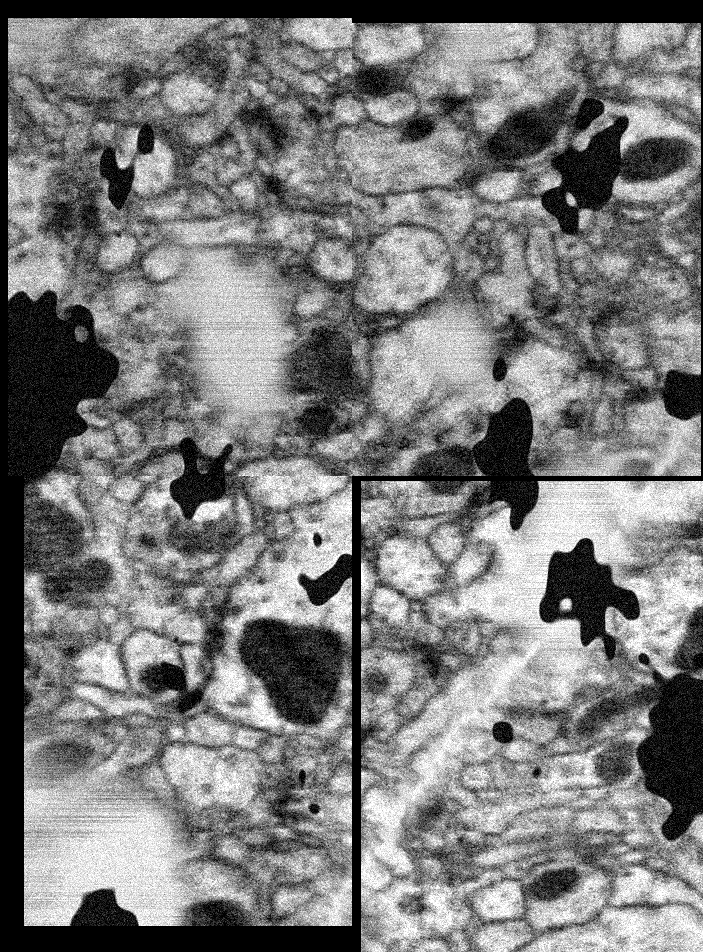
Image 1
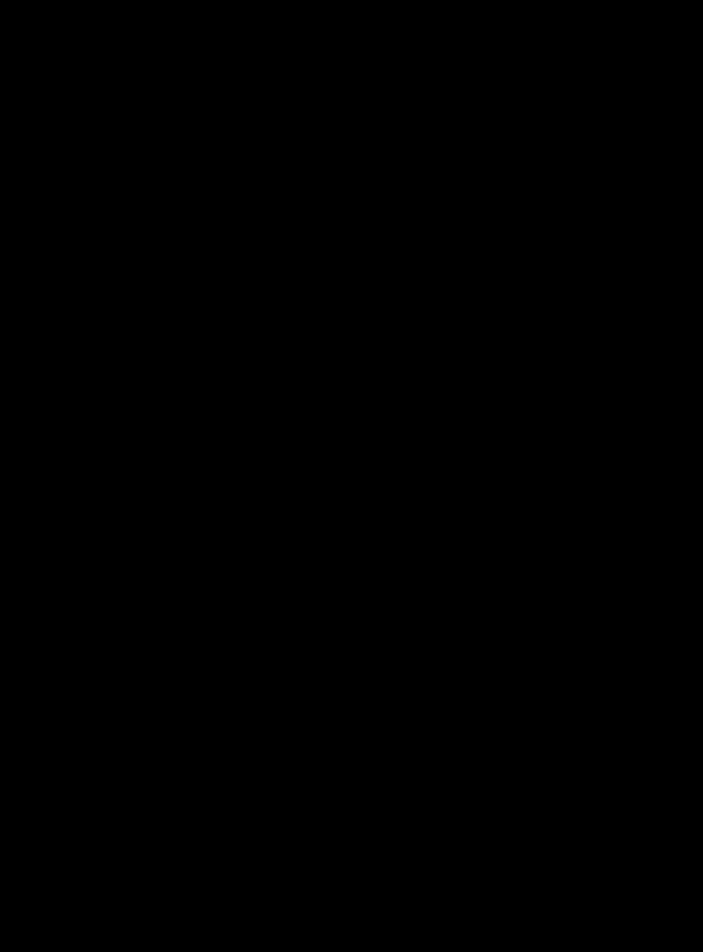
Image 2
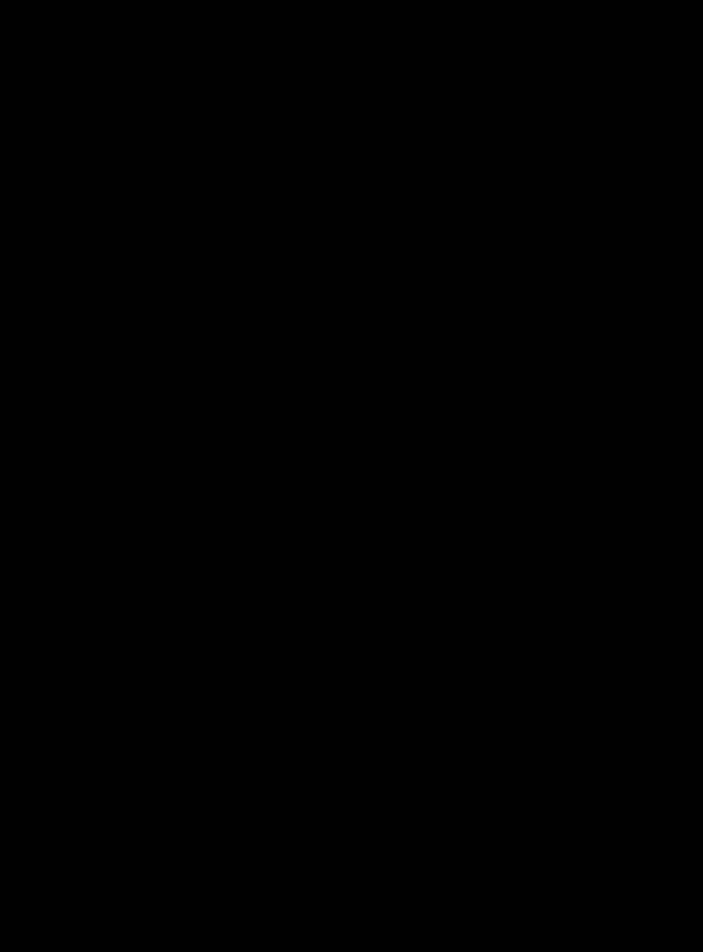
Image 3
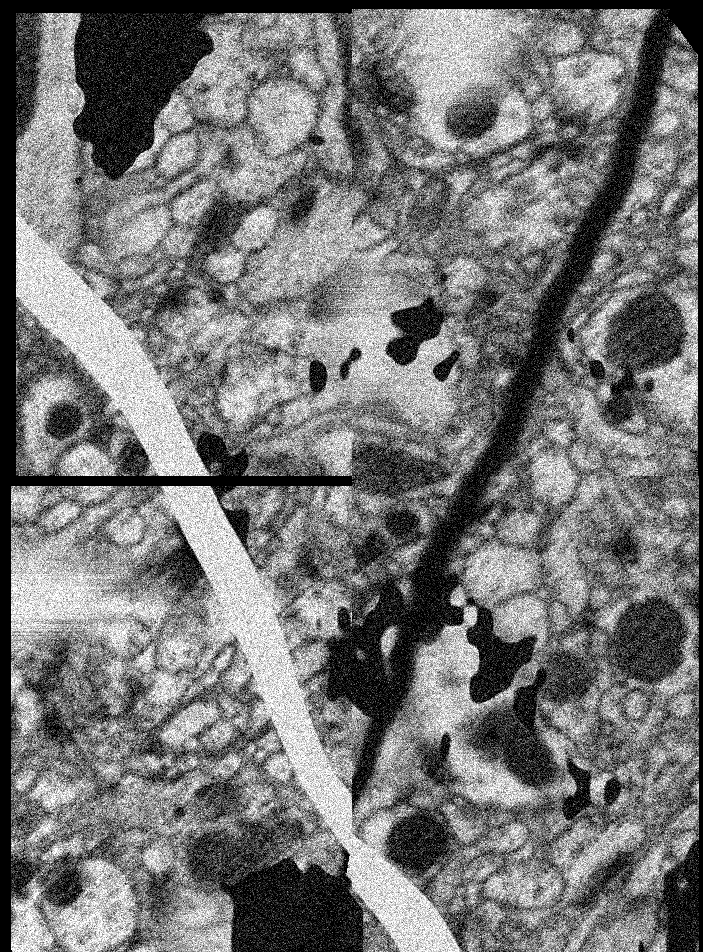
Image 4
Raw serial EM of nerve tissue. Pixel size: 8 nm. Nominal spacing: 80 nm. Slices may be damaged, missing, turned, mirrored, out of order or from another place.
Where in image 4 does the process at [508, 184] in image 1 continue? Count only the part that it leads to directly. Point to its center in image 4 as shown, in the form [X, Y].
[364, 233]

